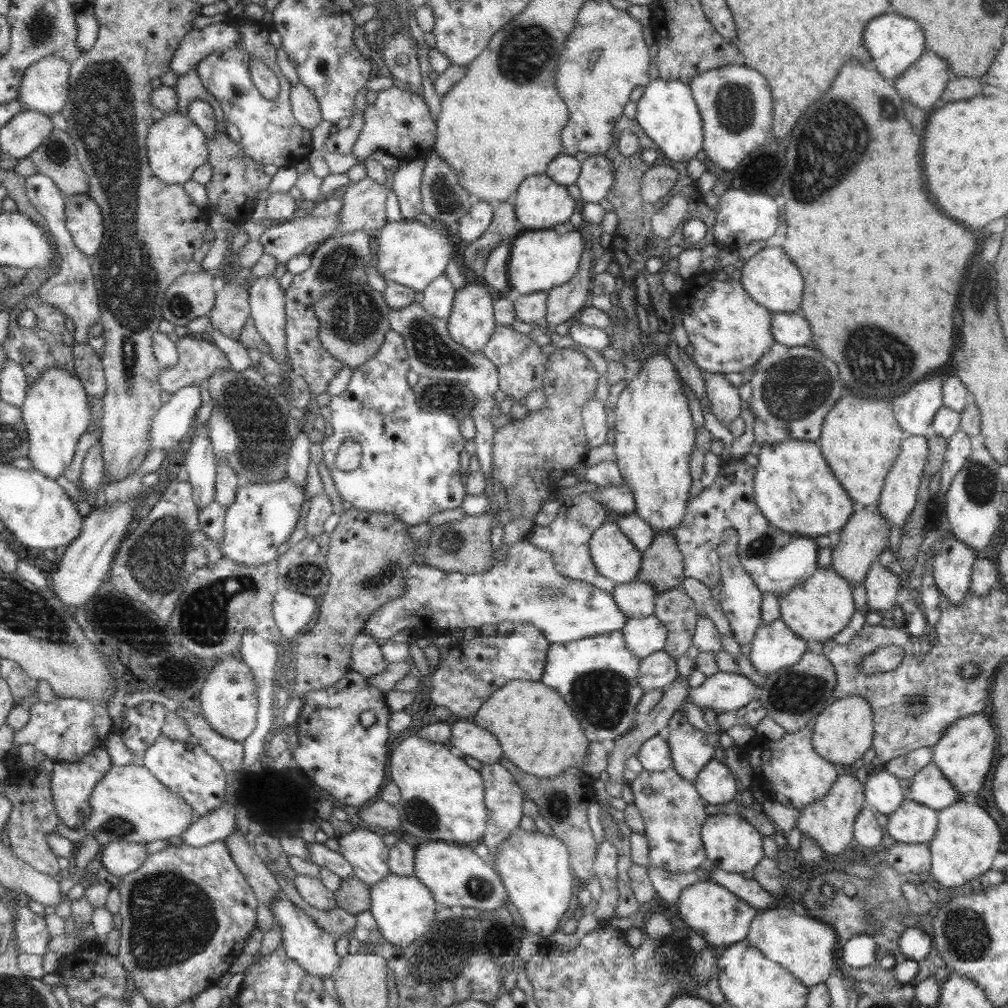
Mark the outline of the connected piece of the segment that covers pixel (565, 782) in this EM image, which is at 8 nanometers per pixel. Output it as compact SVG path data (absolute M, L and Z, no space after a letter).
M504 755L500 757L498 763L504 765L514 775L514 780L522 789L523 798L534 800L534 803L538 805L539 814L550 824L554 835L562 843L566 843L570 851L570 864L574 876L578 877L582 884L589 882L589 879L595 875L593 864L597 843L588 823L586 809L590 804L597 802L596 791L593 787L594 778L586 774L582 767L567 768L553 777L538 777L522 771Z

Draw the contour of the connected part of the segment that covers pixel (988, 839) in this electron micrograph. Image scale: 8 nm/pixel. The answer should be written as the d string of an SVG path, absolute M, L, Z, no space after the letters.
M974 800L956 801L938 811L938 824L934 837L928 843L931 854L930 871L940 884L954 888L966 884L970 878L992 872L994 856L1000 851L1002 833L994 818Z

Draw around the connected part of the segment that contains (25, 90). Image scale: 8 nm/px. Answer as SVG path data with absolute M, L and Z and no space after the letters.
M46 56L30 64L22 75L20 102L48 116L60 113L69 96L70 69L71 63L60 56Z

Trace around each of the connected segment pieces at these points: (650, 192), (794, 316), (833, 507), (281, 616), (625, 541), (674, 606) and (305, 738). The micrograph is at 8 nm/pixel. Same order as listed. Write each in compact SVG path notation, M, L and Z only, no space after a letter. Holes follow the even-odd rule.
M652 165L644 172L640 182L640 194L648 203L655 203L675 187L678 172L668 166Z
M802 312L772 313L770 329L776 343L789 347L808 347L813 343L810 323L802 316Z
M784 439L778 443L762 443L754 476L754 498L762 515L770 525L781 531L818 538L834 530L842 530L854 510L854 501L846 494L846 489L838 483L832 469L826 463L817 441L806 439Z
M282 586L273 599L273 618L284 640L298 636L315 617L316 602L312 597Z
M612 516L593 532L589 547L594 566L603 576L616 584L637 579L642 552L620 531Z
M676 587L657 594L655 604L653 615L668 631L663 651L676 660L693 646L692 638L698 621L698 607L690 596Z
M347 670L338 682L328 688L310 690L303 700L296 734L298 746L290 747L297 766L317 784L344 805L362 806L378 796L388 762L390 708L385 694L367 682L356 671ZM372 710L376 722L362 726L360 714Z

